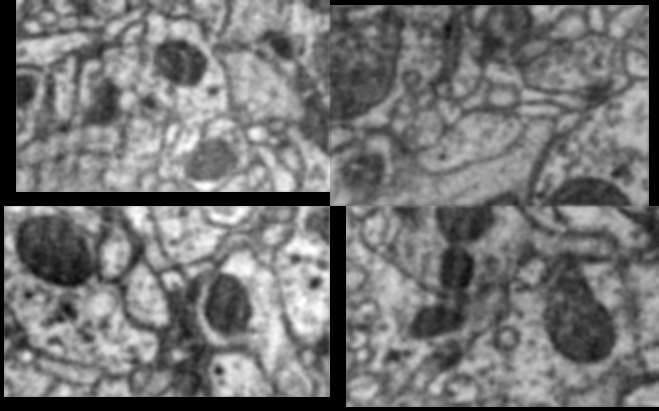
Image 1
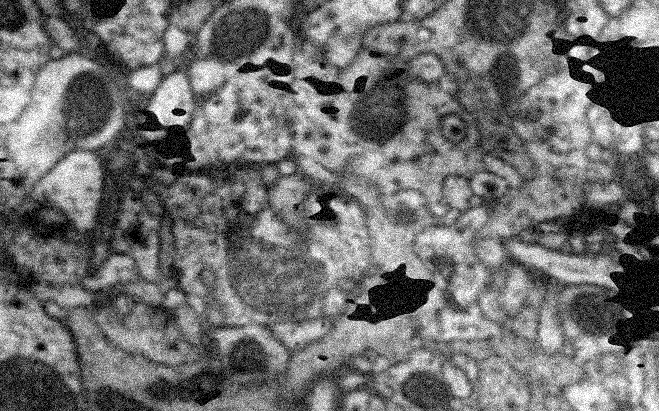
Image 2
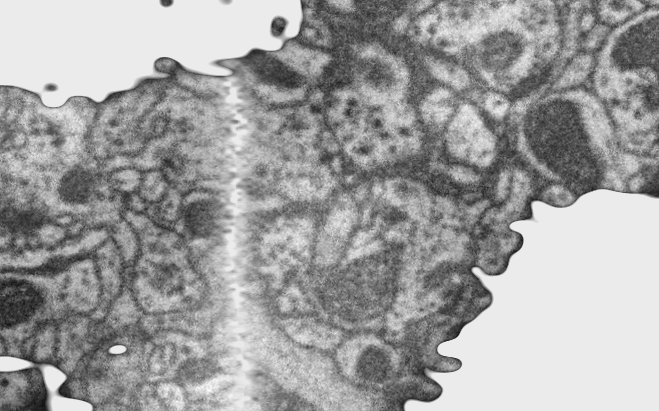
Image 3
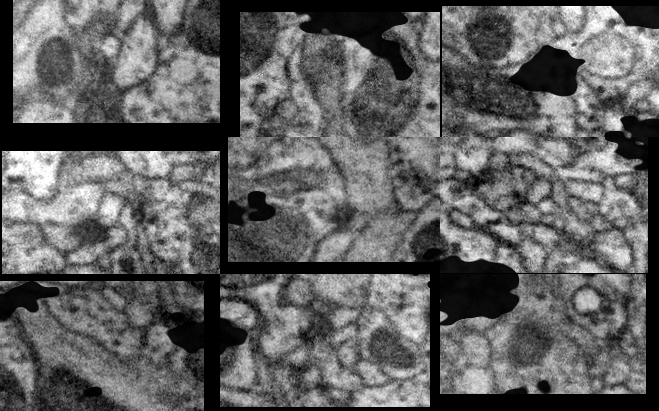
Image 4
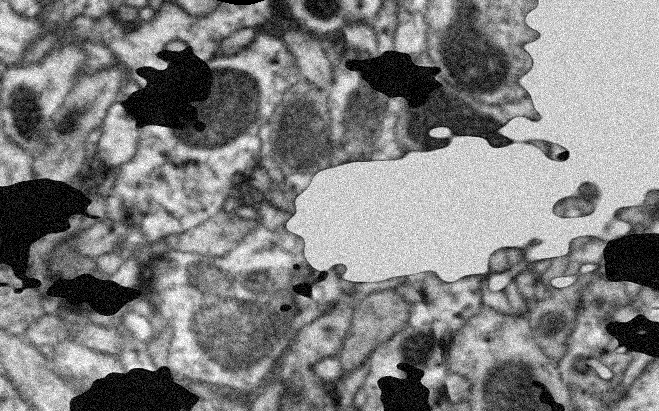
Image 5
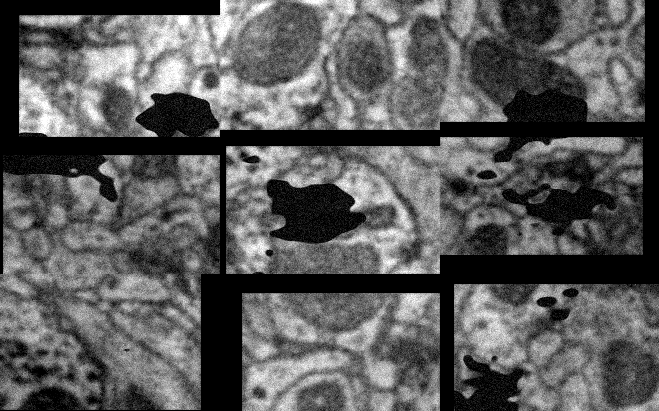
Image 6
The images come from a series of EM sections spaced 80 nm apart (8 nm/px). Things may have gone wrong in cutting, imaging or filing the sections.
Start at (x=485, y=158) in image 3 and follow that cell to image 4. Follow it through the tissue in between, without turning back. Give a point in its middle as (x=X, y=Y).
(x=136, y=62)

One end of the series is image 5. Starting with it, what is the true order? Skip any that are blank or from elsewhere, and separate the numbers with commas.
5, 6, 4, 1, 2, 3

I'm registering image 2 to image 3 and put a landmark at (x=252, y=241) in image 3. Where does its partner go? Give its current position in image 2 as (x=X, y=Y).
(x=376, y=237)

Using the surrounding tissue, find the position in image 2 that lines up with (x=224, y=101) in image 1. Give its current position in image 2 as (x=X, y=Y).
(x=417, y=330)

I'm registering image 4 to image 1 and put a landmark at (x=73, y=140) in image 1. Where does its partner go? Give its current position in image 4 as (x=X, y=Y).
(x=524, y=315)

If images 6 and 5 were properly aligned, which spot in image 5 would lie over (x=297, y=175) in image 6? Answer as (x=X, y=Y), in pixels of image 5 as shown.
(x=221, y=225)

